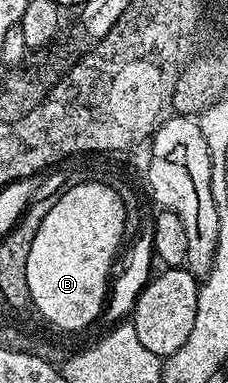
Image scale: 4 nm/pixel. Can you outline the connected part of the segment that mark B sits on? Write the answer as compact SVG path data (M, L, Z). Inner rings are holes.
M79 183L60 194L52 202L49 216L45 216L45 220L41 220L41 228L37 228L37 236L33 236L29 264L25 264L31 306L34 307L44 323L50 324L59 332L83 330L88 322L94 320L95 315L98 317L104 313L105 299L109 294L109 279L113 274L111 261L114 260L115 253L119 250L119 241L124 241L125 220L126 210L123 207L121 196L114 188L104 183Z

